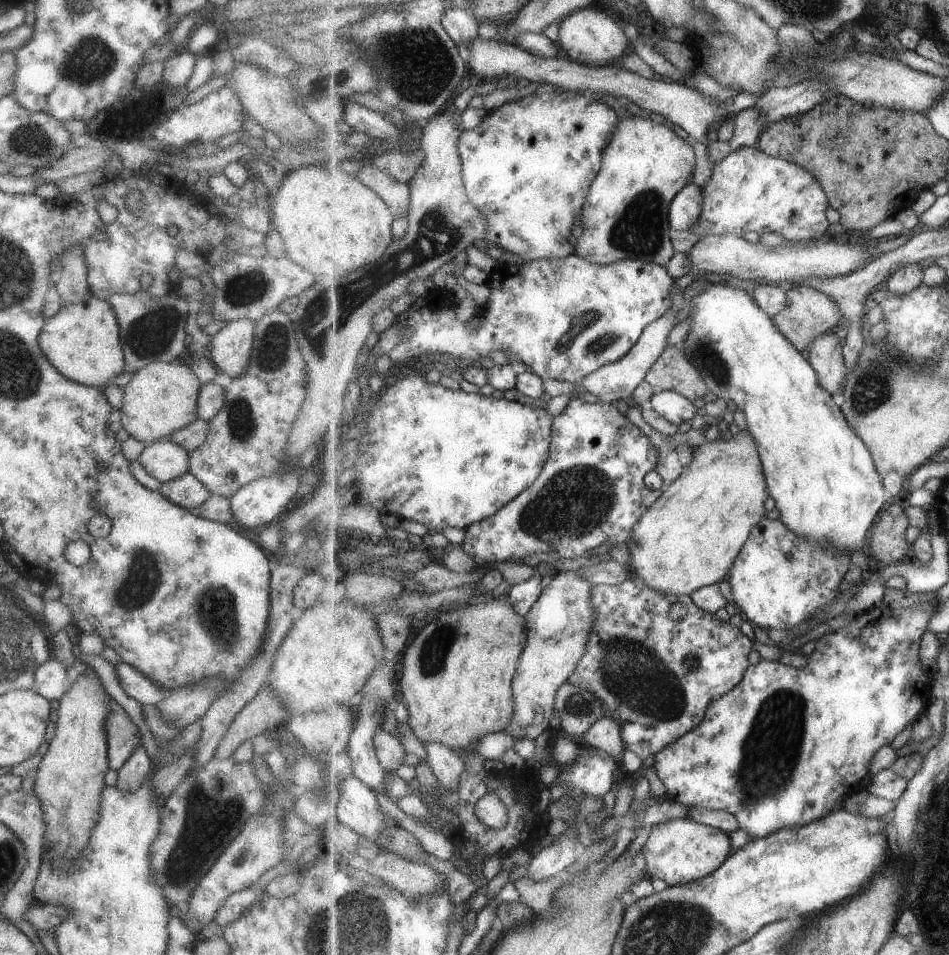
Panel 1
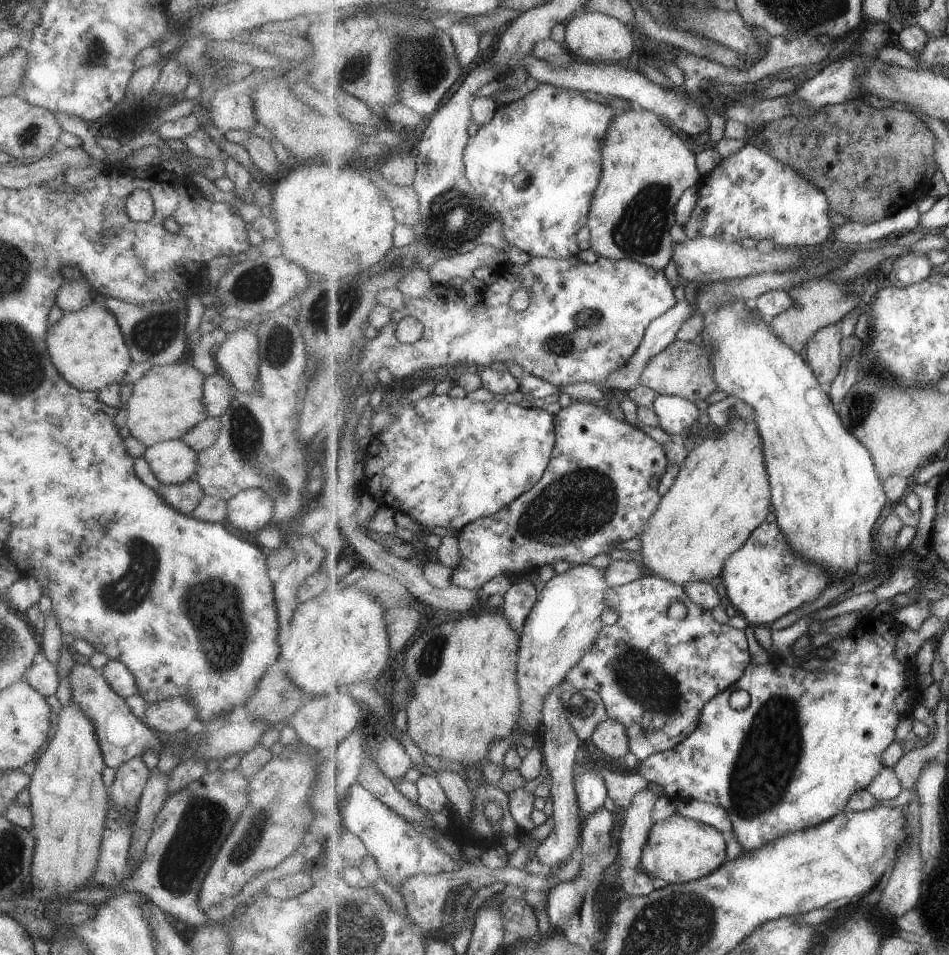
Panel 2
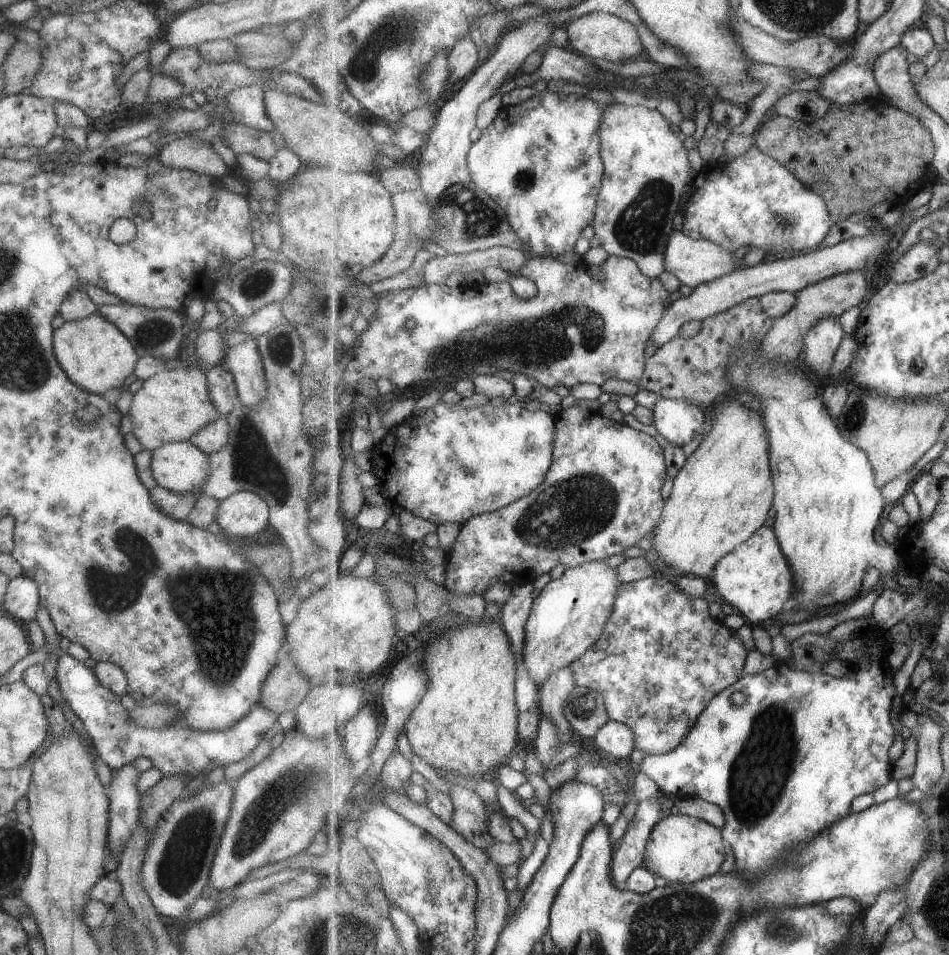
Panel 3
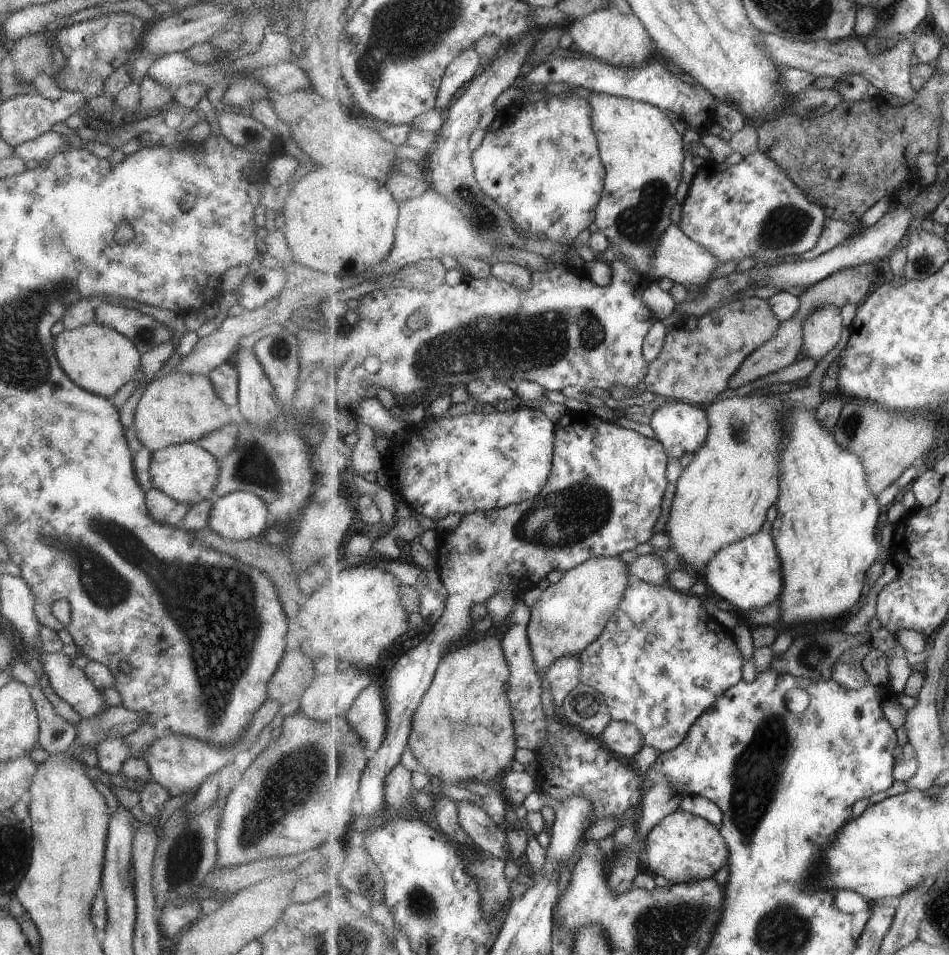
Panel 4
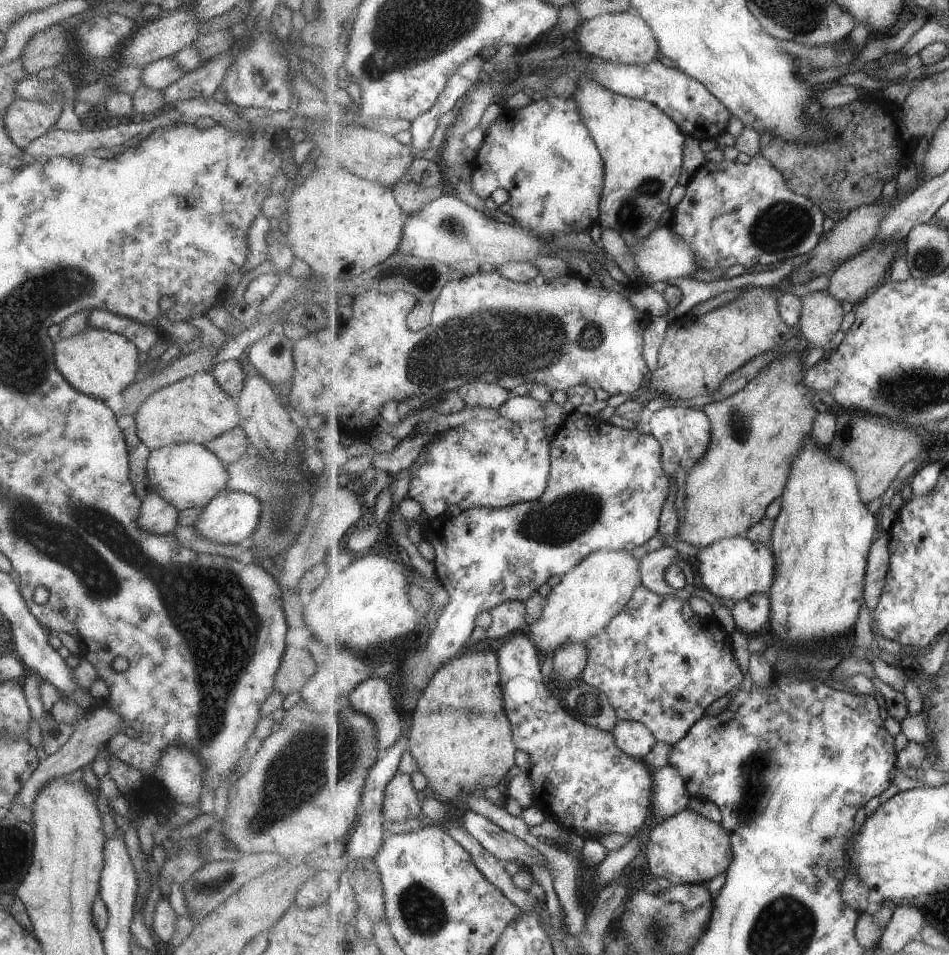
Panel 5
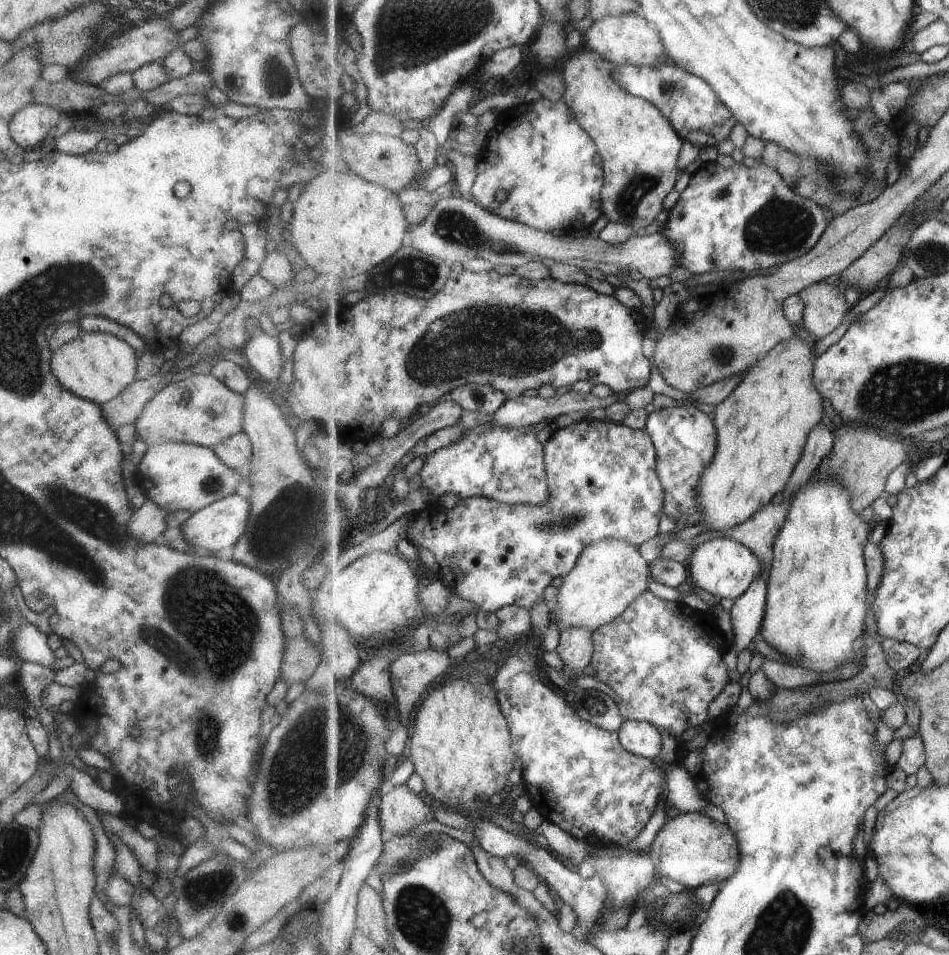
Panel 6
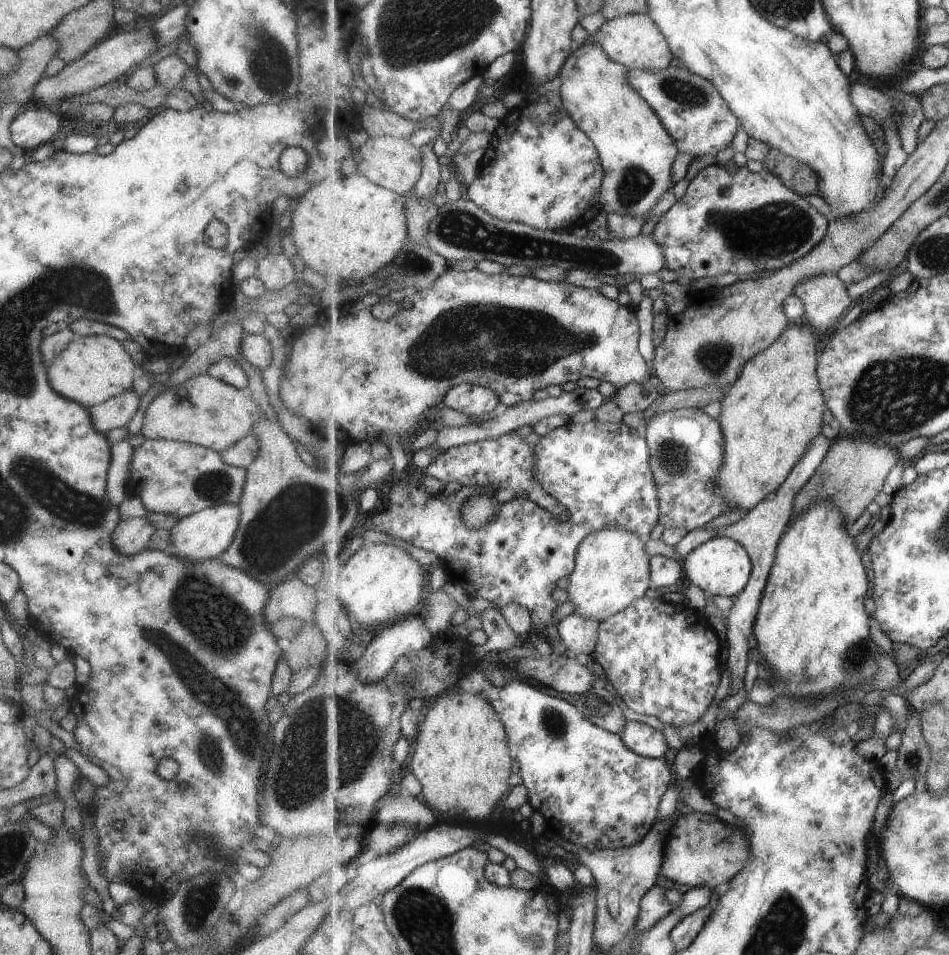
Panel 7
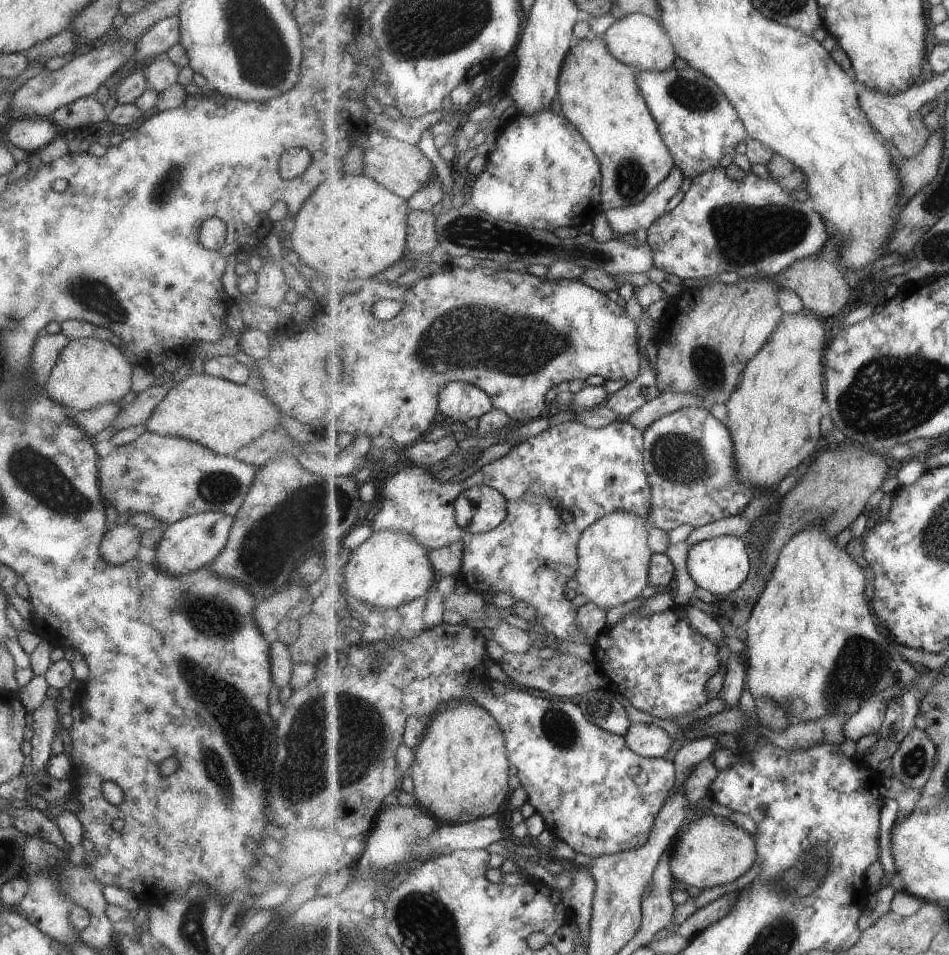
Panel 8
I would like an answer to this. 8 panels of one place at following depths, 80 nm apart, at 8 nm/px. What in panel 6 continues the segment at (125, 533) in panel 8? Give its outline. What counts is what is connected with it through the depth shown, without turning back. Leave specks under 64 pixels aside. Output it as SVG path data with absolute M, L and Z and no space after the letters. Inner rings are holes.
M145 500L125 522L125 532L129 534L129 538L133 538L137 542L157 541L159 534L167 528L165 516L167 516L167 512L157 508L153 502Z

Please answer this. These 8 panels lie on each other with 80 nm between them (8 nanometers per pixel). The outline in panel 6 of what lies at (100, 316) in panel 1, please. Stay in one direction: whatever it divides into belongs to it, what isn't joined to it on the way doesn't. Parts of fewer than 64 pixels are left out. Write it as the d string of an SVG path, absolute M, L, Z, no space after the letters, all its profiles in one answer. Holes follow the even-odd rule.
M82 331L76 338L52 351L49 368L65 390L79 398L103 405L136 380L137 358L134 353L127 342L115 338L113 334Z

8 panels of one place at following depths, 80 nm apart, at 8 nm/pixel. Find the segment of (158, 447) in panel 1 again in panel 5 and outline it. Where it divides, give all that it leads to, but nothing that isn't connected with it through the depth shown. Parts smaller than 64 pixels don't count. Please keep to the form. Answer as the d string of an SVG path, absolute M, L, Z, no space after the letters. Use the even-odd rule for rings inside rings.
M175 443L149 451L145 460L148 490L158 494L163 502L178 511L189 507L204 507L226 485L226 466L203 445Z

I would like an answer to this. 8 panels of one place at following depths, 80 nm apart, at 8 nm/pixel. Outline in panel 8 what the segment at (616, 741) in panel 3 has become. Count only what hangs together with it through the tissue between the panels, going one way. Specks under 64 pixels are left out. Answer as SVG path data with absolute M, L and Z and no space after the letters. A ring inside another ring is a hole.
M632 723L624 737L628 740L628 745L645 758L669 757L677 747L667 730L650 723Z

